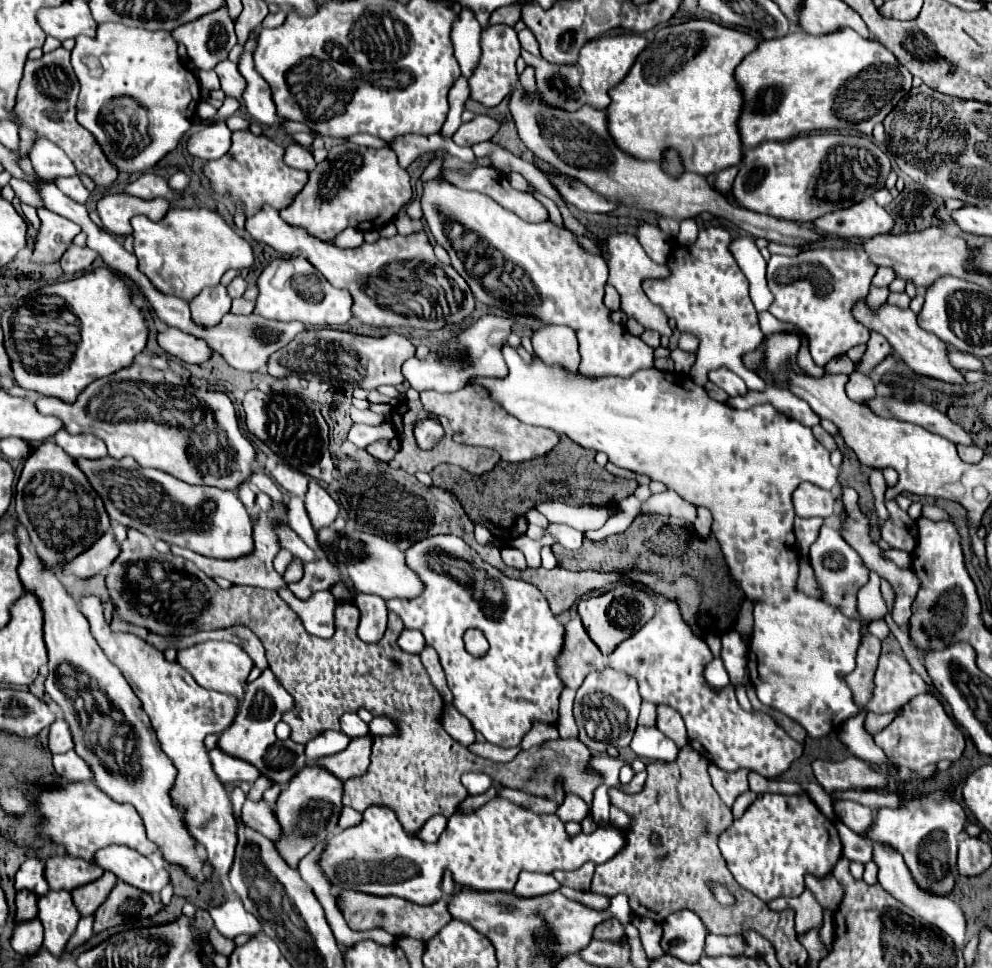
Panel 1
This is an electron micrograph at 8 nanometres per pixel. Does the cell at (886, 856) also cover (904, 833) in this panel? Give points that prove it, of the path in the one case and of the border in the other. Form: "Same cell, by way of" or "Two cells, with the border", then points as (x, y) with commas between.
Two cells, with the border (870, 840), (889, 844), (893, 849), (901, 853), (905, 860), (906, 868), (910, 871), (912, 880), (921, 889), (938, 896), (949, 896)

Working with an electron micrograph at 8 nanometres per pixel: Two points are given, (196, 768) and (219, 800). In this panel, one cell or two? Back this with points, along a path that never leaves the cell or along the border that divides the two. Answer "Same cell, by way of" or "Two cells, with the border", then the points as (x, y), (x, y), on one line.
Same cell, by way of (220, 795)

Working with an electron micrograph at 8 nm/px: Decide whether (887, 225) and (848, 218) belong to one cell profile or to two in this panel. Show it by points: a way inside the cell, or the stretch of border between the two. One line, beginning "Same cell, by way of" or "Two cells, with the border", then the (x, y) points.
Same cell, by way of (877, 218), (856, 218)

